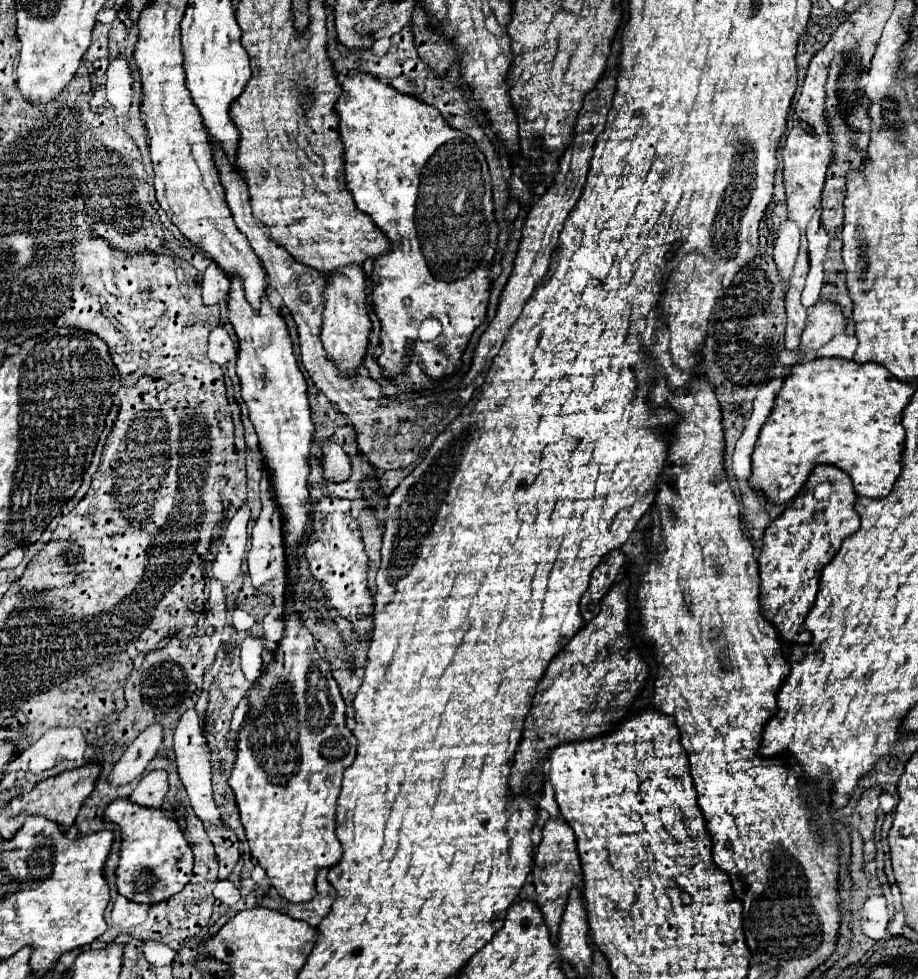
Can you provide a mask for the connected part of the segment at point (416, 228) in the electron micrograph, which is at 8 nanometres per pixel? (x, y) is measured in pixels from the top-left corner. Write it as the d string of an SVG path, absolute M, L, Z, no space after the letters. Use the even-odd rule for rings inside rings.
M360 71L348 73L348 77L342 83L342 95L336 103L336 111L340 117L340 137L344 143L344 169L346 169L346 187L352 193L352 199L358 207L358 211L366 213L372 217L374 223L386 233L390 239L390 253L380 255L374 259L374 271L368 275L372 281L372 309L380 319L380 347L382 353L378 355L376 363L382 367L382 375L396 383L402 391L424 391L430 381L438 381L444 375L452 375L460 365L462 365L462 353L476 331L486 321L486 309L488 309L488 299L490 299L490 267L494 261L494 255L498 251L498 223L494 217L494 203L492 203L492 185L490 185L490 173L486 159L482 151L476 147L474 139L470 139L466 133L452 129L440 115L436 107L428 107L426 103L418 101L416 97L404 95L390 85L378 81L376 77ZM434 317L442 323L442 339L436 339L432 343L424 343L418 339L418 327L424 319Z

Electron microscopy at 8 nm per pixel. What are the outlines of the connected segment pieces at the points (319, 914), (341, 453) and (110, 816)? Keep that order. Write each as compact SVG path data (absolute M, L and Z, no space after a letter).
M320 869L318 871L318 877L316 877L316 897L308 903L302 903L302 905L292 905L284 909L284 913L292 919L300 919L300 921L306 921L310 927L316 927L330 911L334 899L336 899L336 891L334 887L328 883L326 879L328 875L328 869Z
M328 441L322 445L322 469L328 483L342 483L350 477L350 457L338 443Z
M116 799L106 807L104 819L116 823L122 831L120 861L116 867L116 889L120 895L134 903L160 903L190 881L192 875L192 849L174 819L168 819L164 809L146 809L130 803L128 799Z

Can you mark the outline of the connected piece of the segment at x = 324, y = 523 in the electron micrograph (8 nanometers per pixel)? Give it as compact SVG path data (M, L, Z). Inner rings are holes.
M324 497L312 509L312 533L306 541L304 557L308 559L312 577L320 583L320 591L338 611L338 615L346 617L354 631L358 633L360 641L368 639L372 631L372 617L374 599L368 591L368 555L364 551L358 519L350 515L350 501L338 497Z

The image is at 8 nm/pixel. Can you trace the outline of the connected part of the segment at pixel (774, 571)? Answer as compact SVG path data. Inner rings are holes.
M818 465L808 483L804 485L802 493L786 507L786 511L770 523L762 541L762 555L758 559L760 565L760 607L762 615L778 629L780 637L786 643L800 643L806 645L812 639L812 633L806 631L804 619L810 613L818 585L820 573L826 563L838 553L842 541L860 529L860 517L854 511L856 493L852 489L852 479L832 467L832 465ZM820 483L832 483L832 493L824 501L814 499L814 487Z

